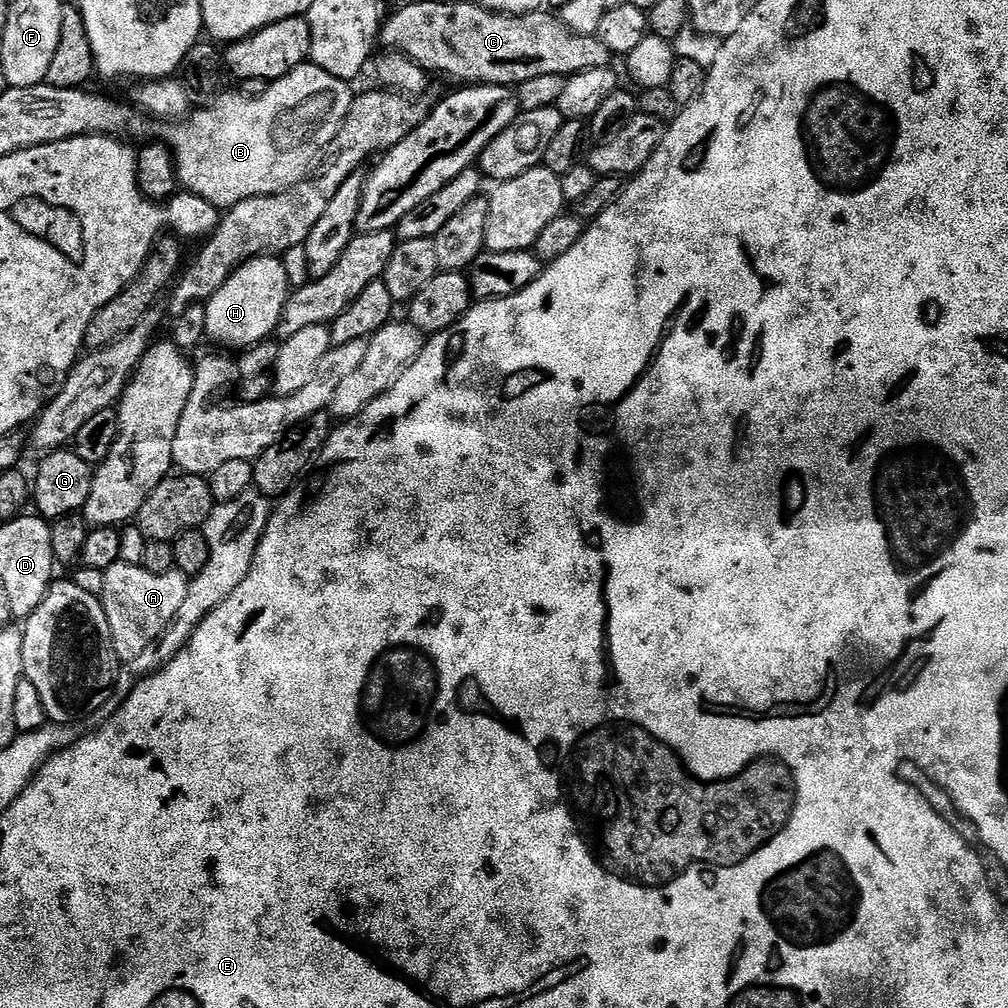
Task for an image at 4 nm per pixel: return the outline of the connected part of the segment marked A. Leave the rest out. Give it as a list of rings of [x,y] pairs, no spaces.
[[[117,562],[103,569],[105,581],[99,595],[100,605],[104,608],[108,623],[108,638],[116,652],[117,661],[127,662],[138,658],[166,626],[178,614],[178,606],[186,598],[189,577],[181,572],[170,571],[154,574],[140,564]]]

